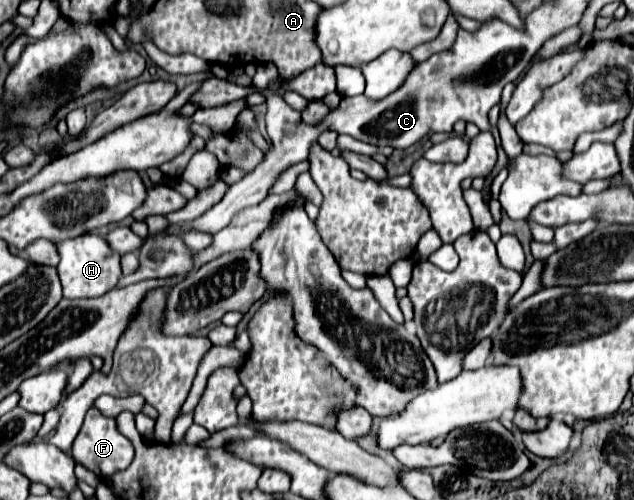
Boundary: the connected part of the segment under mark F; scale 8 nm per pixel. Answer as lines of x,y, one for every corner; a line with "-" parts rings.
91,407
87,411
83,427
81,427
81,431
79,431
79,435
73,443
73,449
71,449
73,459
83,463
95,475
111,475
119,469
127,469
129,463
133,461
133,453
135,453
133,445
125,435
119,433
117,421
109,419
109,417
103,417
95,407

